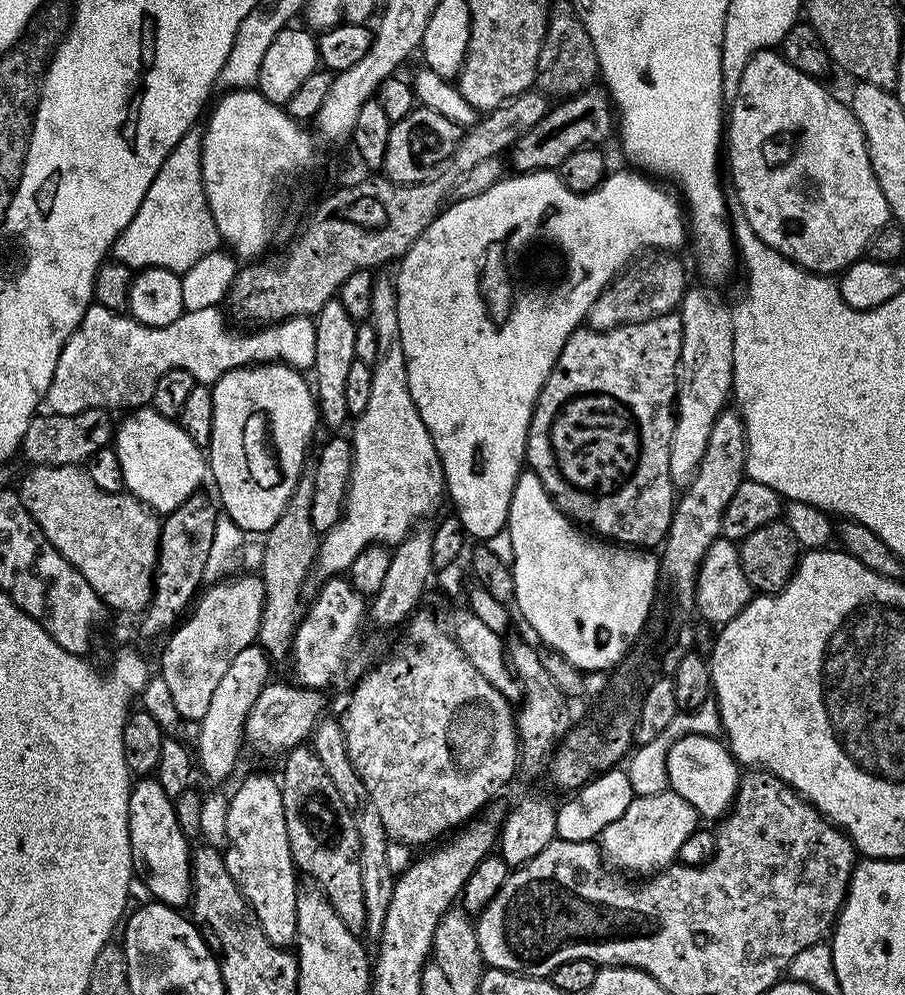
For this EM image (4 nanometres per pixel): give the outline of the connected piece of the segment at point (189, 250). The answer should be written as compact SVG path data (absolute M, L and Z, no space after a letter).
M195 131L188 132L162 162L154 182L150 182L150 190L146 190L146 198L142 198L142 206L138 206L138 214L112 243L115 263L133 270L165 268L183 274L204 255L221 247L202 180L201 145L201 137Z

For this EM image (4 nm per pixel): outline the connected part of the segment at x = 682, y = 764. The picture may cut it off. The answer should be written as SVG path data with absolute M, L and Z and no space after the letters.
M702 734L678 737L662 757L662 772L668 778L669 789L686 798L686 802L694 806L697 817L704 819L705 816L711 822L719 821L731 808L742 775L727 743Z

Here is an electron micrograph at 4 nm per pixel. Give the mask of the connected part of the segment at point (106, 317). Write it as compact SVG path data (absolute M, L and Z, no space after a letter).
M95 302L89 304L82 322L70 334L64 344L62 354L58 358L58 366L54 366L54 378L48 387L46 408L49 413L57 416L66 414L82 414L82 410L103 408L124 408L135 410L149 403L154 394L154 386L158 386L158 378L166 374L166 370L186 370L194 374L197 384L213 385L221 380L226 373L235 368L246 368L257 364L283 362L297 370L311 370L316 361L314 350L314 334L316 321L311 316L292 316L281 320L278 324L257 327L256 332L235 332L224 321L219 307L184 311L177 320L170 322L165 328L151 328L133 320L124 312L106 310L106 306Z

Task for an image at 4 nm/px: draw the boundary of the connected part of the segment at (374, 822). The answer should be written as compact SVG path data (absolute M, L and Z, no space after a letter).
M321 719L310 736L310 747L313 752L318 754L318 762L322 762L322 766L326 766L326 774L330 774L330 780L334 782L334 786L338 786L338 794L342 794L344 805L352 813L352 821L358 830L358 838L360 839L362 894L366 902L366 932L367 935L372 935L372 938L379 937L382 926L386 922L386 910L390 910L390 898L394 894L394 886L396 885L396 876L390 870L390 862L388 861L388 845L390 843L388 831L382 826L382 818L378 818L378 810L374 808L374 802L370 802L370 794L366 790L358 770L354 770L354 766L350 762L350 754L346 750L346 738L339 719Z

